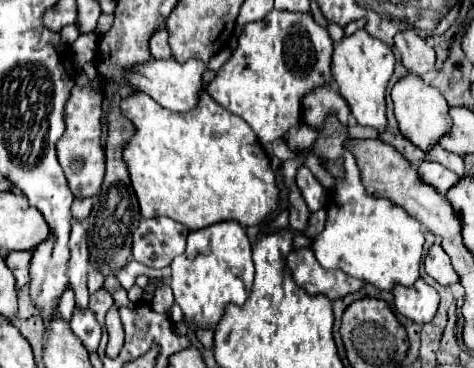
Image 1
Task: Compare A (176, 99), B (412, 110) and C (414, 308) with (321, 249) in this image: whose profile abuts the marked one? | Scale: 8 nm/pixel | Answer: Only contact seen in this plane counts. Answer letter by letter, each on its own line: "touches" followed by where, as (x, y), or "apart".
A: apart
B: apart
C: touches (405, 286)

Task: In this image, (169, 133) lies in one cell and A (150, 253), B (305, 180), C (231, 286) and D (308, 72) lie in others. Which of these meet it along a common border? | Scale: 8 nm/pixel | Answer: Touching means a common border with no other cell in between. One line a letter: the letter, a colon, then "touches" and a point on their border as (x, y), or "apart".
A: touches (182, 223)
B: apart
C: touches (219, 222)
D: touches (235, 115)

